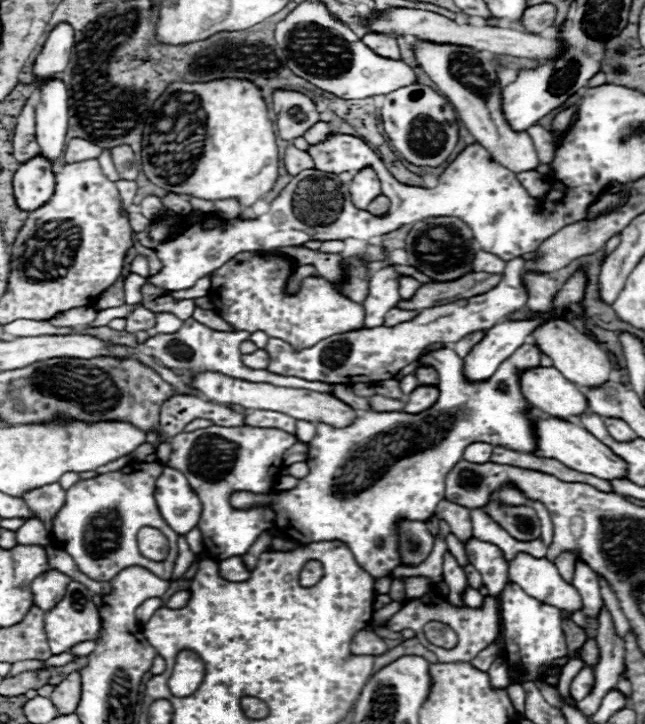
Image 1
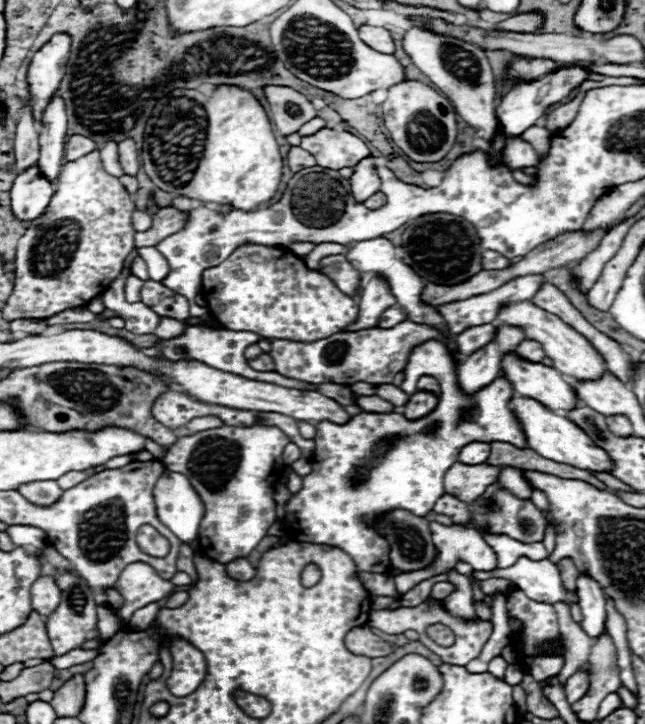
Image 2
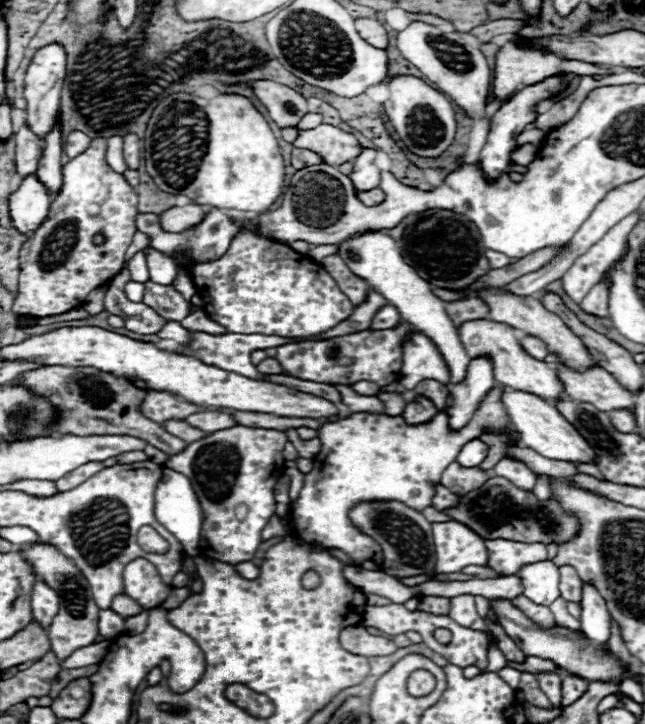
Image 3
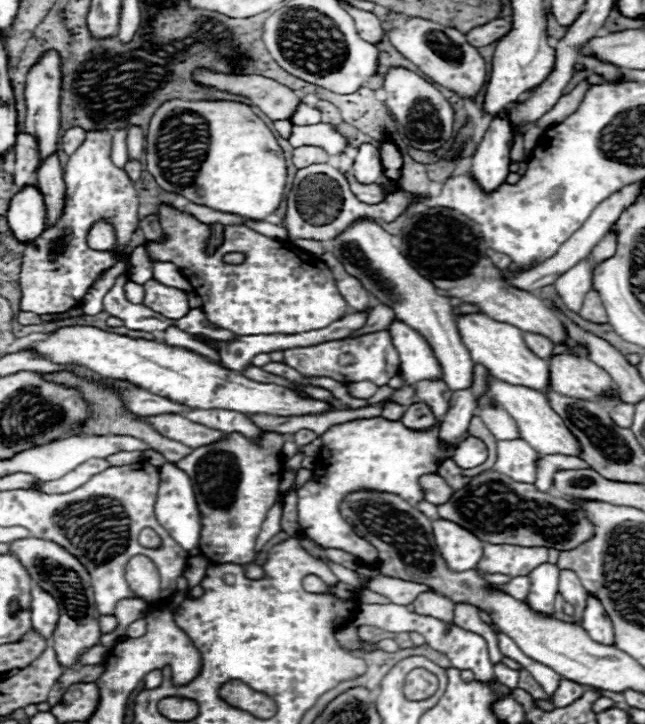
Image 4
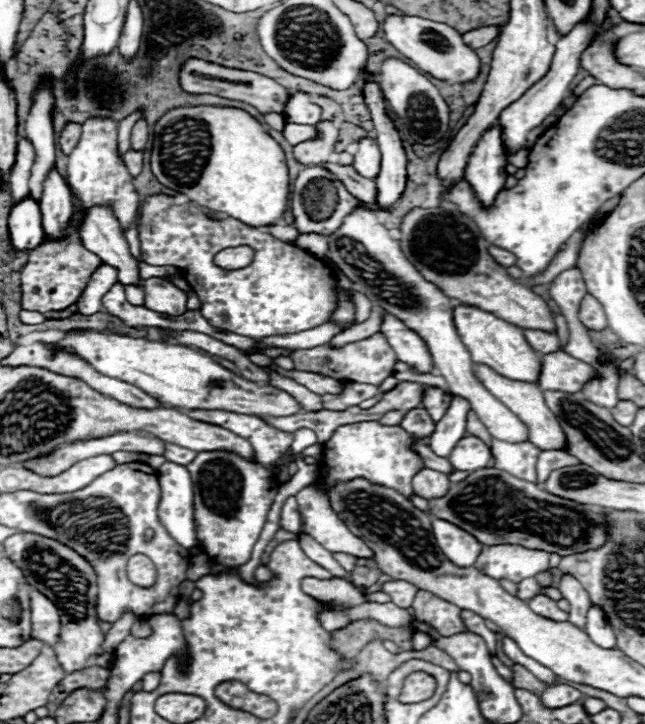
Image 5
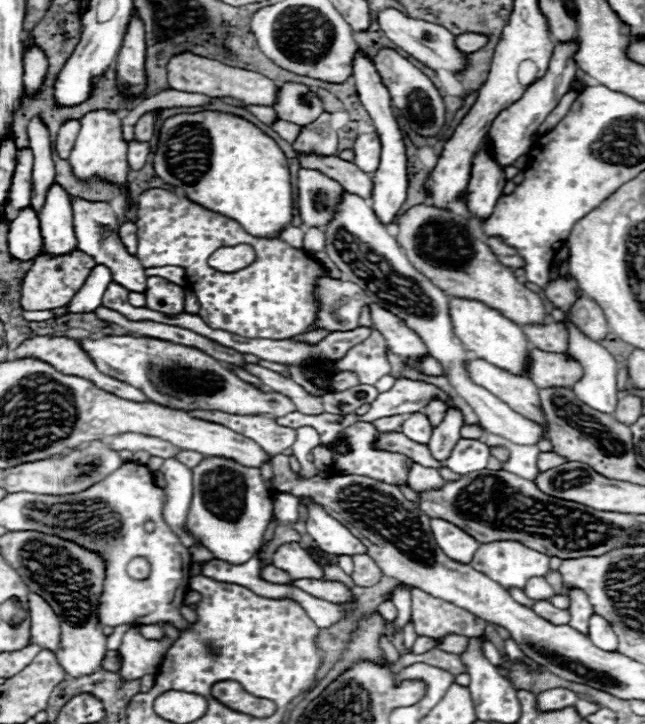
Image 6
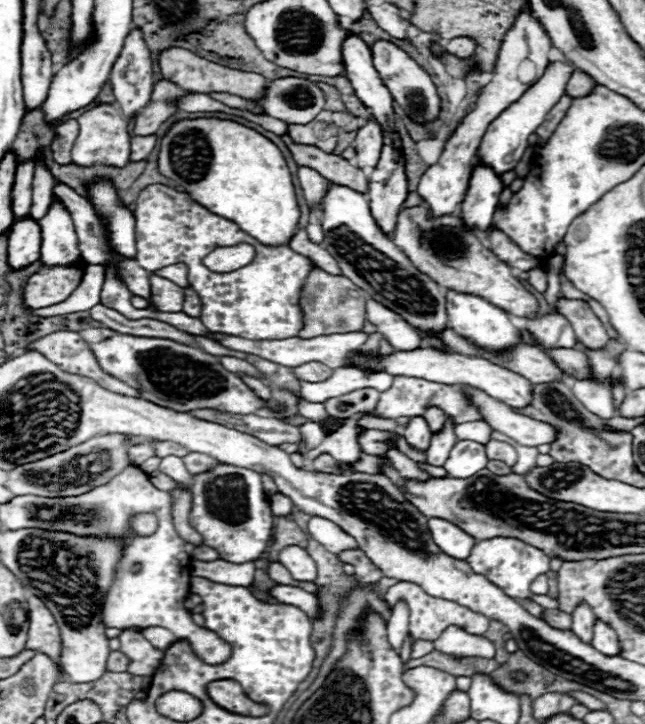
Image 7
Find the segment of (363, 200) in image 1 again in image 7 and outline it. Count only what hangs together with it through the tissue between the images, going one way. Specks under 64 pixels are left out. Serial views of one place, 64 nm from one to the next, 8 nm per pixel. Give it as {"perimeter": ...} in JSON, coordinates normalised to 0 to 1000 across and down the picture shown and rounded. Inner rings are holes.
{"perimeter":[[[574,166],[561,180],[555,180],[549,204],[552,204],[549,224],[555,227],[555,232],[567,232],[567,229],[583,232],[592,207],[592,177],[580,166]]]}

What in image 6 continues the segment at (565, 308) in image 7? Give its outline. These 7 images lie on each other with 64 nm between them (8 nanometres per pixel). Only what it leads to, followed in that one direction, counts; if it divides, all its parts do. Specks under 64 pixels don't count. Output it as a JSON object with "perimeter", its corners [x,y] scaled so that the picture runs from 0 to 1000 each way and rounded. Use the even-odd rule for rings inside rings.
{"perimeter":[[[902,409],[890,425],[887,425],[887,442],[890,448],[918,470],[933,470],[946,453],[943,453],[943,445],[940,445],[940,436],[933,431],[933,425],[918,414],[918,412],[909,412]]]}

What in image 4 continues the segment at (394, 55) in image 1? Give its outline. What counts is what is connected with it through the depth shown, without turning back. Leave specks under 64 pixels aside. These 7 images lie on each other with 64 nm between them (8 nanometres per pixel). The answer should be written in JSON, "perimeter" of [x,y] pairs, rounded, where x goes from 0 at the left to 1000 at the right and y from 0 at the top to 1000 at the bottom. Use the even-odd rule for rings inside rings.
{"perimeter":[[[530,6],[530,8],[533,8],[533,11],[543,17],[543,22],[549,25],[552,41],[555,41],[555,47],[558,47],[561,55],[567,55],[567,58],[574,58],[574,61],[586,61],[586,58],[592,55],[595,41],[592,41],[592,36],[589,36],[589,28],[586,28],[577,17],[561,17],[561,14],[552,14],[552,11],[540,8],[540,6]]]}

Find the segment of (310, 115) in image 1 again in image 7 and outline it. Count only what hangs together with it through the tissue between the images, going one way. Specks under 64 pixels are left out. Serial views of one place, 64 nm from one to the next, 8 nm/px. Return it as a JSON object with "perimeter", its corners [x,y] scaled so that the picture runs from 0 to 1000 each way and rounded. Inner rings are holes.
{"perimeter":[[[264,66],[254,69],[248,77],[248,91],[251,91],[251,102],[257,110],[267,110],[273,119],[295,124],[295,127],[353,127],[381,138],[400,138],[412,130],[412,119],[416,110],[403,102],[394,99],[375,99],[375,97],[363,97],[335,86],[326,86],[319,80],[310,80],[304,75],[298,75],[295,69],[285,66]]]}

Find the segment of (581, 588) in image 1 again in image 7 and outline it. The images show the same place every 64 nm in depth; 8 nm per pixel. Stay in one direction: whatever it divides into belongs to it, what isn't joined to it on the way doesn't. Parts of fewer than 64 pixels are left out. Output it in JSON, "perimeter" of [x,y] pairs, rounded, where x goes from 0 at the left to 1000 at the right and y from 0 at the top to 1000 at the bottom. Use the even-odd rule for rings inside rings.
{"perimeter":[[[933,856],[921,859],[921,876],[918,876],[918,892],[943,906],[955,906],[961,903],[958,895],[958,878],[955,873],[949,873],[949,867],[943,862],[936,862]]]}

